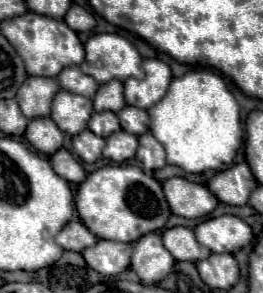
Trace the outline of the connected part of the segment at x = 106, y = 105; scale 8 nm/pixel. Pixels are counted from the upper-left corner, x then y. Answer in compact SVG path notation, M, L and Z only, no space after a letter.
M120 80L106 82L106 84L102 84L98 88L98 92L94 96L94 112L104 112L104 110L118 112L124 106L126 106L126 102L124 102L124 88L122 88Z

